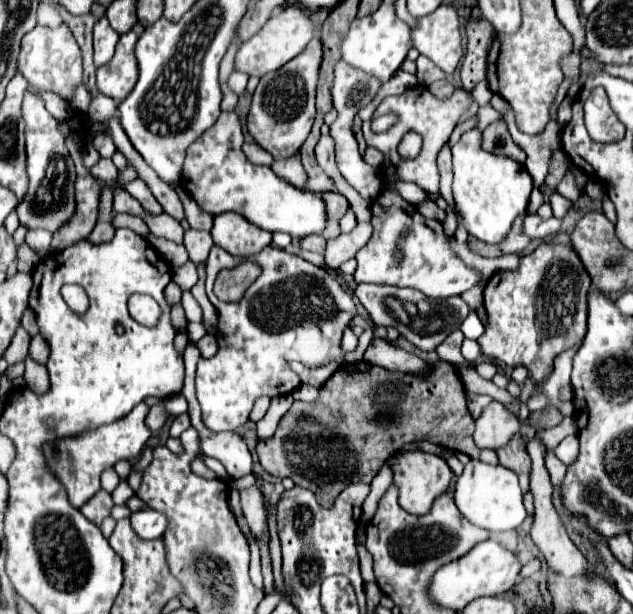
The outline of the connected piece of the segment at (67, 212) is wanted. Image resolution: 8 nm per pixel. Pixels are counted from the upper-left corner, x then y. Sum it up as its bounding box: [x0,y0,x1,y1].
[17,91,75,233]

